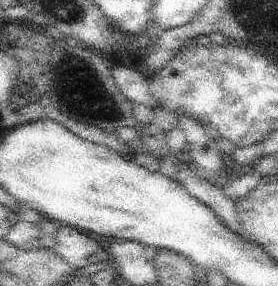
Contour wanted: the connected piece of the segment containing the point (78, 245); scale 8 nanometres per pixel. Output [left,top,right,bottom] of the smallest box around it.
[53,224,110,268]

